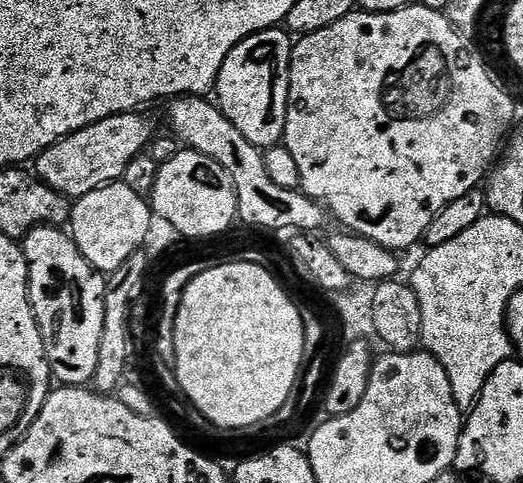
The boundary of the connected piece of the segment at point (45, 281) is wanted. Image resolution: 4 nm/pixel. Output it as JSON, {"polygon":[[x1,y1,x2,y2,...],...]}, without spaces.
{"polygon":[[37,226,26,233,21,239,22,251,26,253,28,268,30,269,30,310,36,316,36,324,40,328,40,336,44,340,44,352,50,361,50,373,55,383,63,386,86,386,93,383,96,372,96,360,100,356,100,336,104,332,104,296,106,295,106,278,91,266,89,260,82,255,73,237,65,229,56,226]]}

